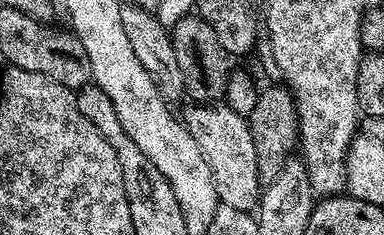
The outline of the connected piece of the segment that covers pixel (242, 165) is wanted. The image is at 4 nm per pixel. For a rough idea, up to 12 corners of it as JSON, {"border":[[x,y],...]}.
{"border":[[192,105],[182,115],[216,198],[251,212],[262,184],[243,114]]}

